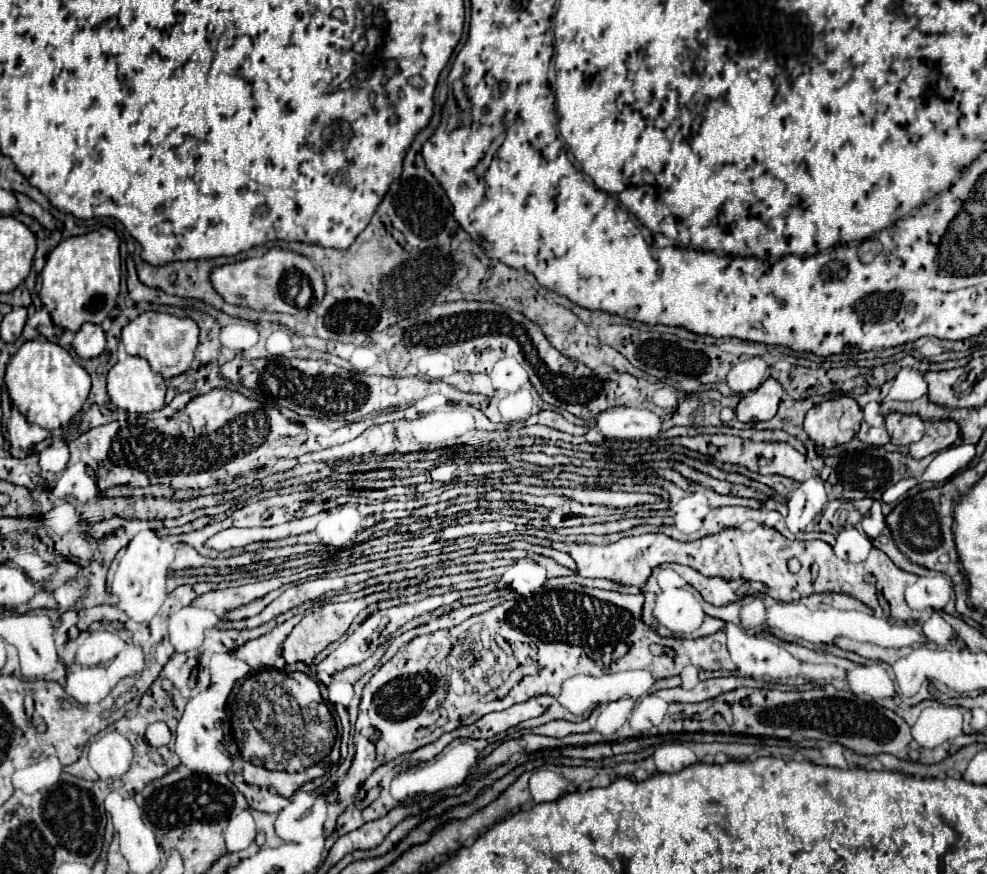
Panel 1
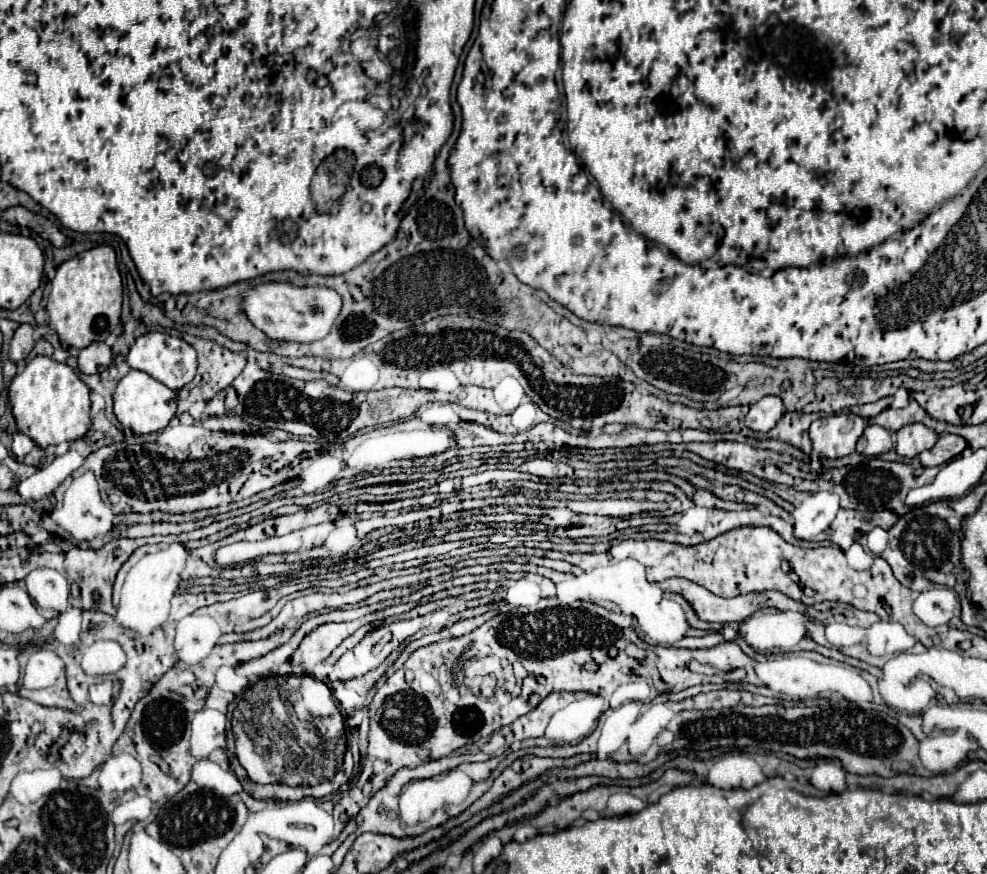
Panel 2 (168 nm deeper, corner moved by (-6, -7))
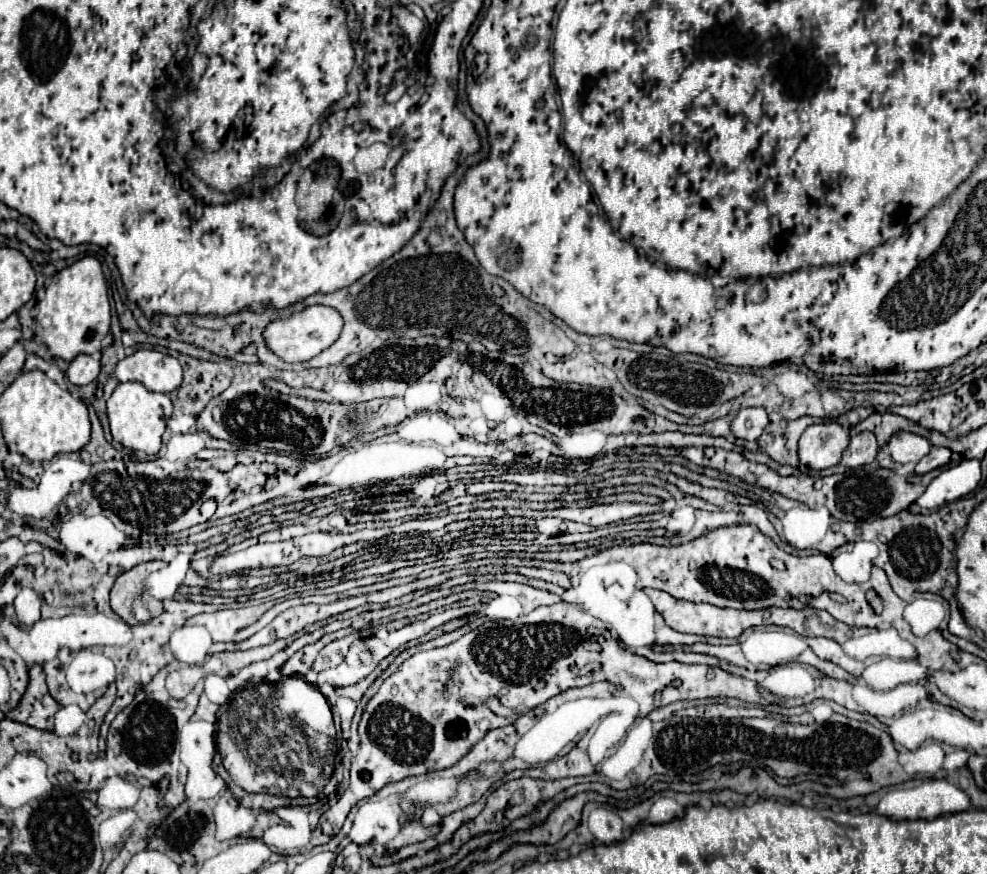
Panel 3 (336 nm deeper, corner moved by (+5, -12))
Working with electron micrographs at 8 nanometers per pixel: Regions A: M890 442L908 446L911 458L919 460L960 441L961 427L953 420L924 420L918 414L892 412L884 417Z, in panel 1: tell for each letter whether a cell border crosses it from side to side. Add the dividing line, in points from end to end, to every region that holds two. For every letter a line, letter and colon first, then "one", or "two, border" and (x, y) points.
A: two, border (926, 420), (922, 437), (908, 446)

